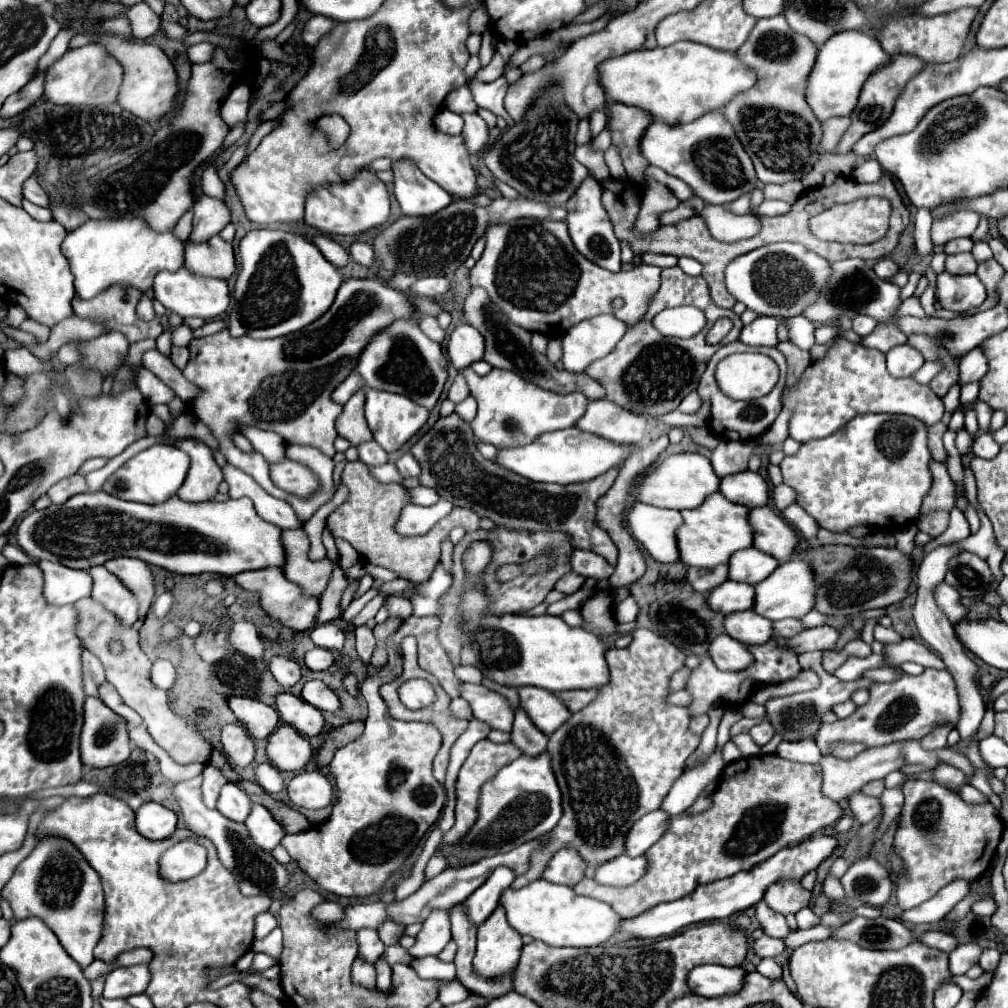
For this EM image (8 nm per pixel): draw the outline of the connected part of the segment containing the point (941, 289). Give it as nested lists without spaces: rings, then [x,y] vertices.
[[[938,274],[936,296],[942,308],[954,312],[966,312],[980,306],[986,300],[984,284],[976,274]]]

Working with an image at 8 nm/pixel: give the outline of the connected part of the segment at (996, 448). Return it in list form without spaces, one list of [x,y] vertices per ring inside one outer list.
[[[988,432],[988,434],[982,434],[980,438],[974,440],[972,452],[974,452],[974,456],[978,456],[978,458],[990,460],[990,458],[994,458],[994,456],[1000,452],[1000,444],[998,444],[998,442],[990,436],[990,432]]]

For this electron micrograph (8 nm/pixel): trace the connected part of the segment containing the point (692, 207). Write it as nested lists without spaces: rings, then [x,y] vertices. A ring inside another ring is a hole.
[[[720,110],[706,112],[690,124],[664,124],[654,120],[650,128],[642,136],[642,154],[648,158],[652,166],[666,170],[668,174],[684,180],[698,197],[692,197],[688,202],[681,202],[672,212],[664,212],[660,216],[660,224],[678,222],[682,218],[690,218],[699,214],[706,204],[728,204],[742,194],[754,190],[756,172],[750,156],[744,152],[740,140],[734,134],[732,124],[724,118]],[[700,199],[704,200],[704,202]]]

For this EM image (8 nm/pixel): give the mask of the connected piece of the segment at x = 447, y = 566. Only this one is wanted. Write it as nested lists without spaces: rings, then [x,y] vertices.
[[[445,542],[441,544],[441,557],[440,560],[443,564],[444,570],[452,576],[452,553],[453,553],[453,544],[450,542]]]

